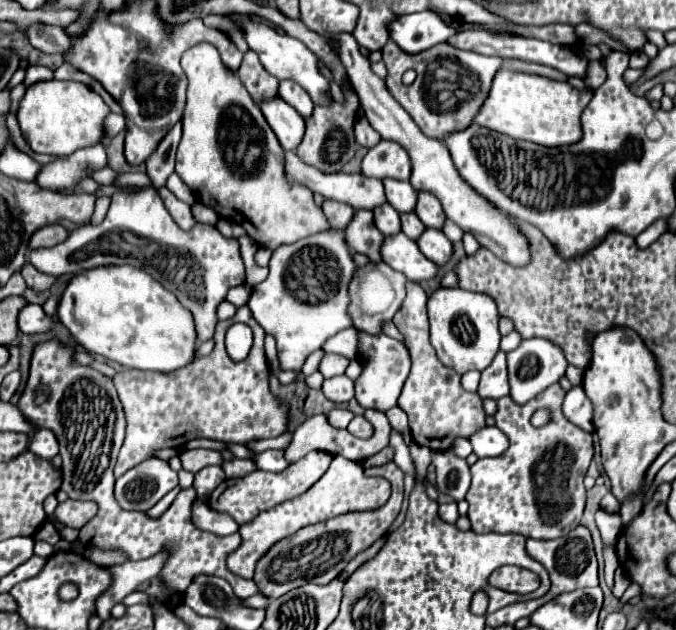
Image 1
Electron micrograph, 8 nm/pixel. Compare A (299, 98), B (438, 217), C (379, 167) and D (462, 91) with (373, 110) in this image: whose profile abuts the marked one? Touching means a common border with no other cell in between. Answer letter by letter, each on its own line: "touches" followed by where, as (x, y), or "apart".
A: apart
B: touches (437, 200)
C: touches (406, 151)
D: touches (410, 114)

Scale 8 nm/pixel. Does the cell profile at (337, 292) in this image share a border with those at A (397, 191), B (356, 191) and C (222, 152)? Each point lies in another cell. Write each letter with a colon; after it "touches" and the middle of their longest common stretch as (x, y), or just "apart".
A: apart
B: apart
C: touches (301, 237)

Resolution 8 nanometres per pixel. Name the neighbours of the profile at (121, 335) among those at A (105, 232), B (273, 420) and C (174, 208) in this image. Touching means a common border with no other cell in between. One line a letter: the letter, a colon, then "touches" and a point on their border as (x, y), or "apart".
A: touches (154, 279)
B: touches (158, 371)
C: apart

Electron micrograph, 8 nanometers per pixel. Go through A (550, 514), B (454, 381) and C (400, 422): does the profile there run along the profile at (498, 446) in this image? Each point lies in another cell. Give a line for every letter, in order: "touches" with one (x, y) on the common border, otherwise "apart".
A: touches (504, 450)
B: touches (476, 431)
C: apart

